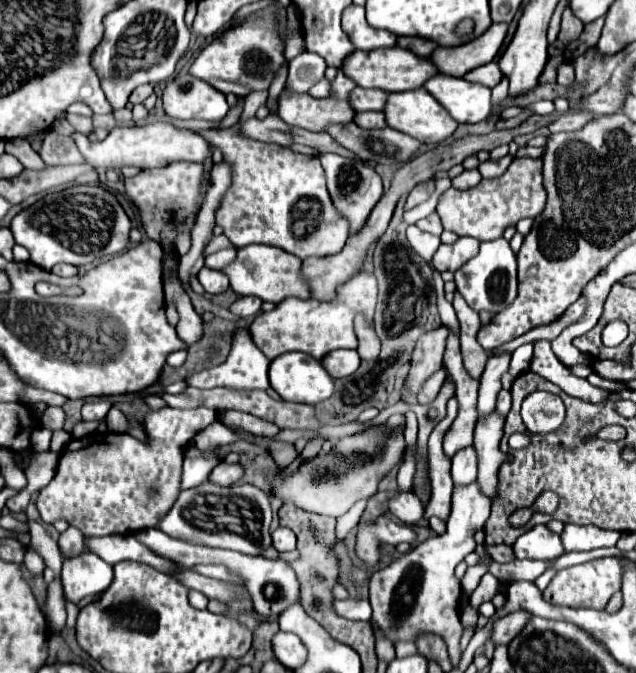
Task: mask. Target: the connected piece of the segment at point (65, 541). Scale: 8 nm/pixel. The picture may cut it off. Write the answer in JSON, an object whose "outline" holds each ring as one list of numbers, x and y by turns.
{"outline":[[70,526,70,528,64,532,64,536,60,536,60,550,62,550,66,556,74,558,74,556,78,556,78,554,82,552,82,548,84,548,84,542,82,542,82,538,80,538,80,532]]}

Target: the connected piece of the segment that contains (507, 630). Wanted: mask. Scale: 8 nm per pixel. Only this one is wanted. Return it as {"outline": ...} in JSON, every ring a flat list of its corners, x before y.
{"outline":[[518,610,518,612,508,614,506,618,500,618,498,622,494,622,492,642,494,644,510,644,522,632,522,628,528,624,530,618,532,618,532,614,526,610]]}

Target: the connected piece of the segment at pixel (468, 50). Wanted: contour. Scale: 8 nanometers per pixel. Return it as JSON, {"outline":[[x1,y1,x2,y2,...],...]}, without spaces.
{"outline":[[492,24,482,36,474,38,472,42,466,42,458,48,436,48,430,54,430,62,436,66,438,72,448,76,464,76,472,68,484,66,494,60,498,54,504,36,506,36,508,24]]}

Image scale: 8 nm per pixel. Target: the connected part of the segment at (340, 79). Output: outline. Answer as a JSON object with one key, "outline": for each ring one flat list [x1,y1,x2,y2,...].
{"outline":[[338,70,336,80,332,82,334,96,316,100,308,94,282,94,278,116,288,124,310,132,324,132,332,124,352,122,356,112,348,104,348,94,354,86,356,84]]}

